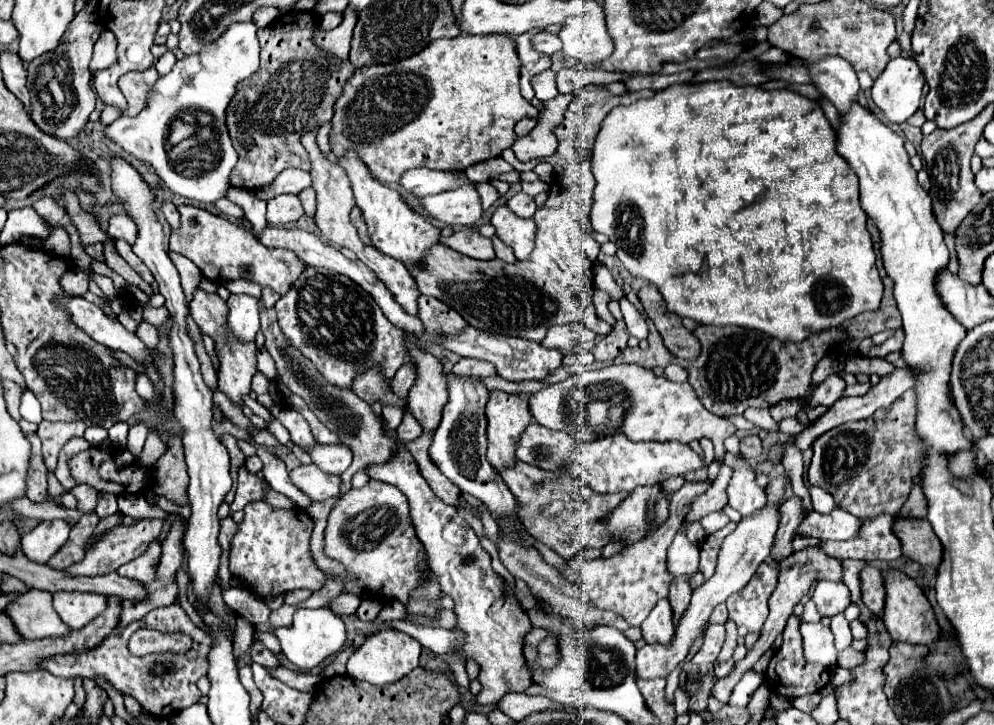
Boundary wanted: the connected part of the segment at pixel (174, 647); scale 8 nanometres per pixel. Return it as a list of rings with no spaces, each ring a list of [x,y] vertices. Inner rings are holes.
[[[137,630],[133,634],[133,654],[145,656],[153,652],[175,652],[175,654],[187,654],[191,650],[191,638],[185,634],[167,634],[157,630]]]

